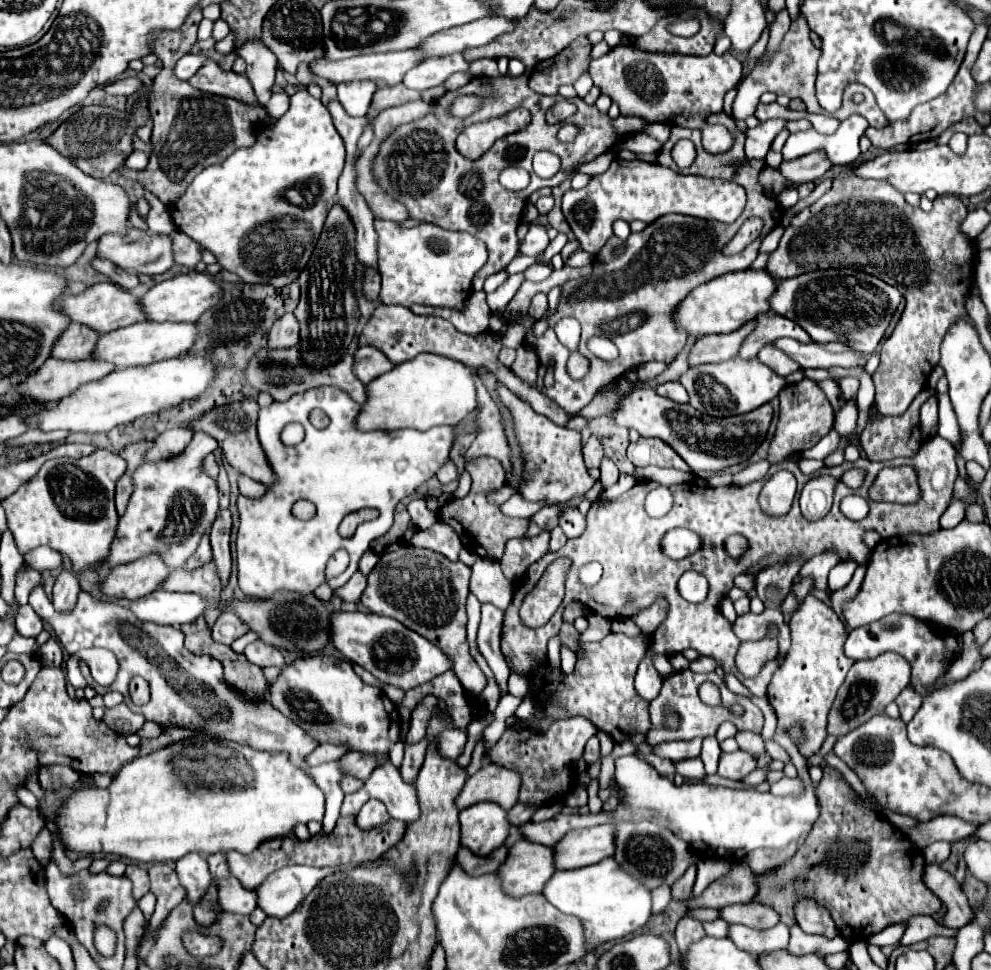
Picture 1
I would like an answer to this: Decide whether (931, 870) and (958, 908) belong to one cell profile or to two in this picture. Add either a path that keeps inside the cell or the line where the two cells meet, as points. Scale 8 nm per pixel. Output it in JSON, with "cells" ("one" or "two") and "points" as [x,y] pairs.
{"cells":"one","points":[[944,893]]}

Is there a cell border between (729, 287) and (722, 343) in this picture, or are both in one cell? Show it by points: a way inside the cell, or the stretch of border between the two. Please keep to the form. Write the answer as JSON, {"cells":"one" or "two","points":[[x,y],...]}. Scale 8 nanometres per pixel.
{"cells":"two","points":[[702,336],[732,333],[736,330],[739,330],[740,328],[743,328],[744,324],[752,323],[753,321],[756,322]]}

